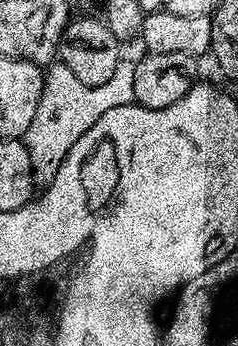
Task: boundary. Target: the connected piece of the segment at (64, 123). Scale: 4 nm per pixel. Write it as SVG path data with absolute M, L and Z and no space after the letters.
M120 60L117 71L112 77L100 85L86 85L61 63L50 66L43 74L43 90L41 103L37 103L37 115L33 115L33 123L29 123L25 134L25 144L29 151L31 174L36 186L46 187L53 183L57 171L61 171L61 163L73 151L73 143L105 115L105 111L113 111L113 107L121 107L134 102L133 71L135 61Z

